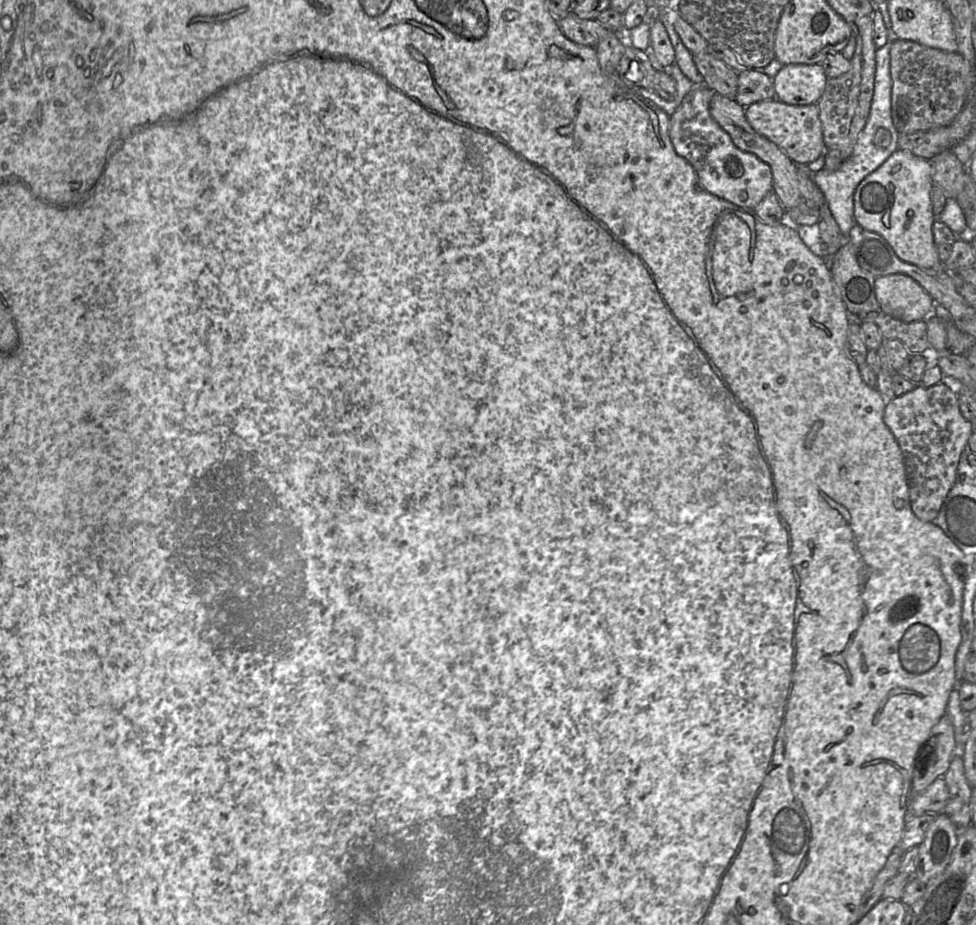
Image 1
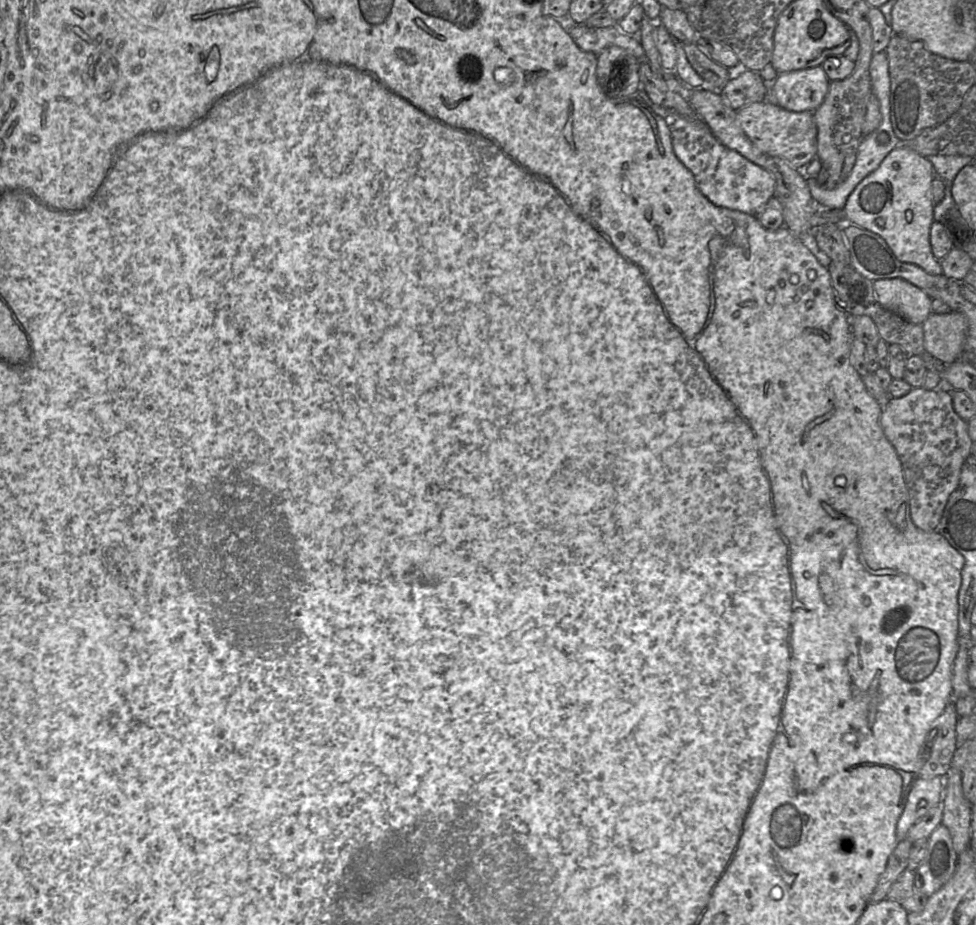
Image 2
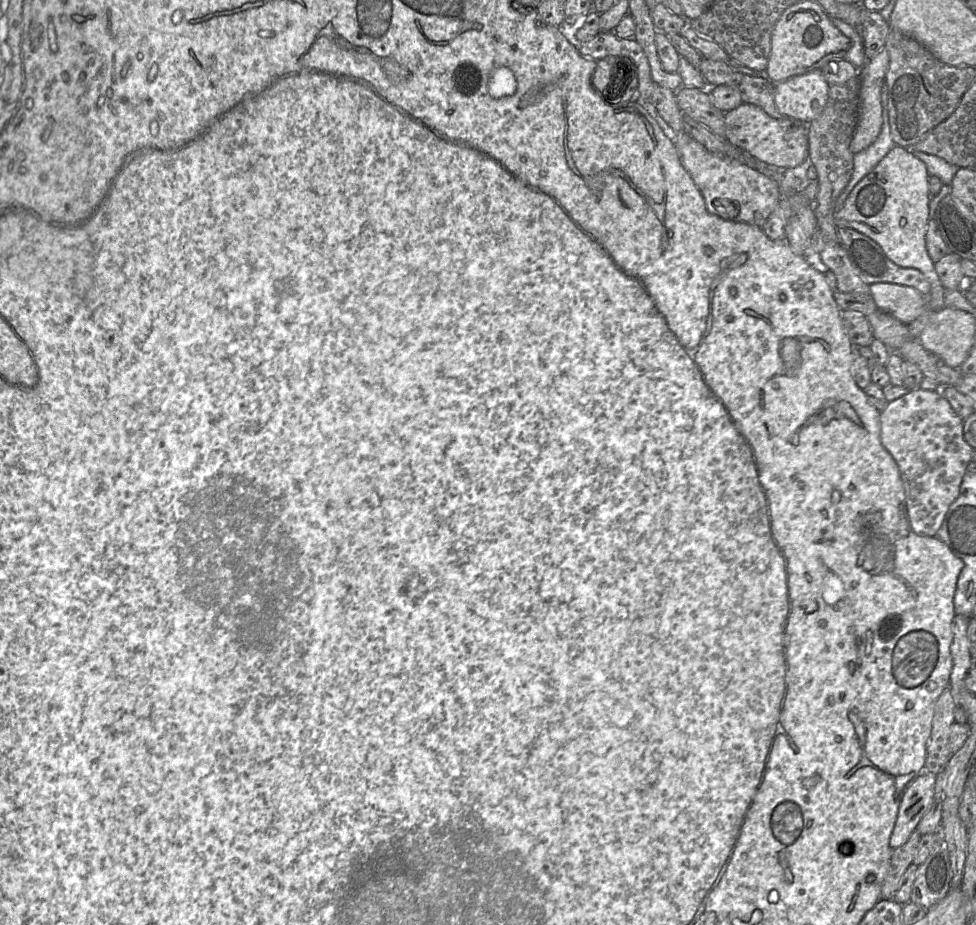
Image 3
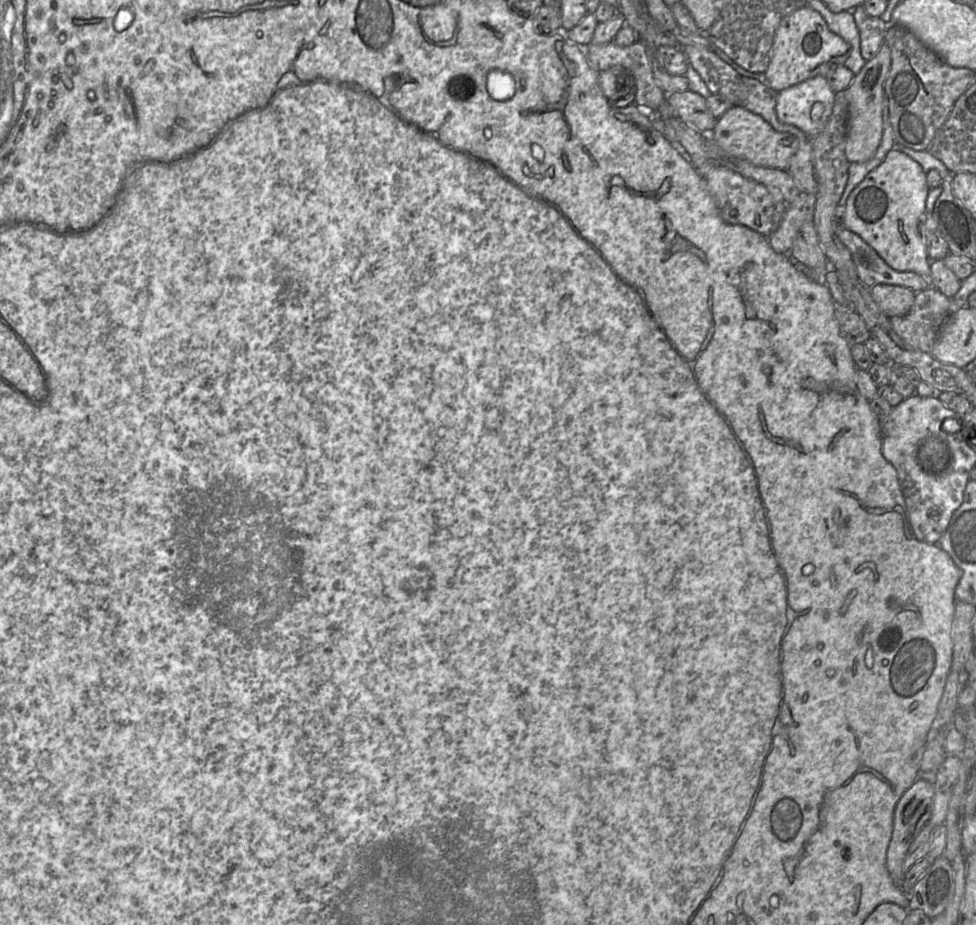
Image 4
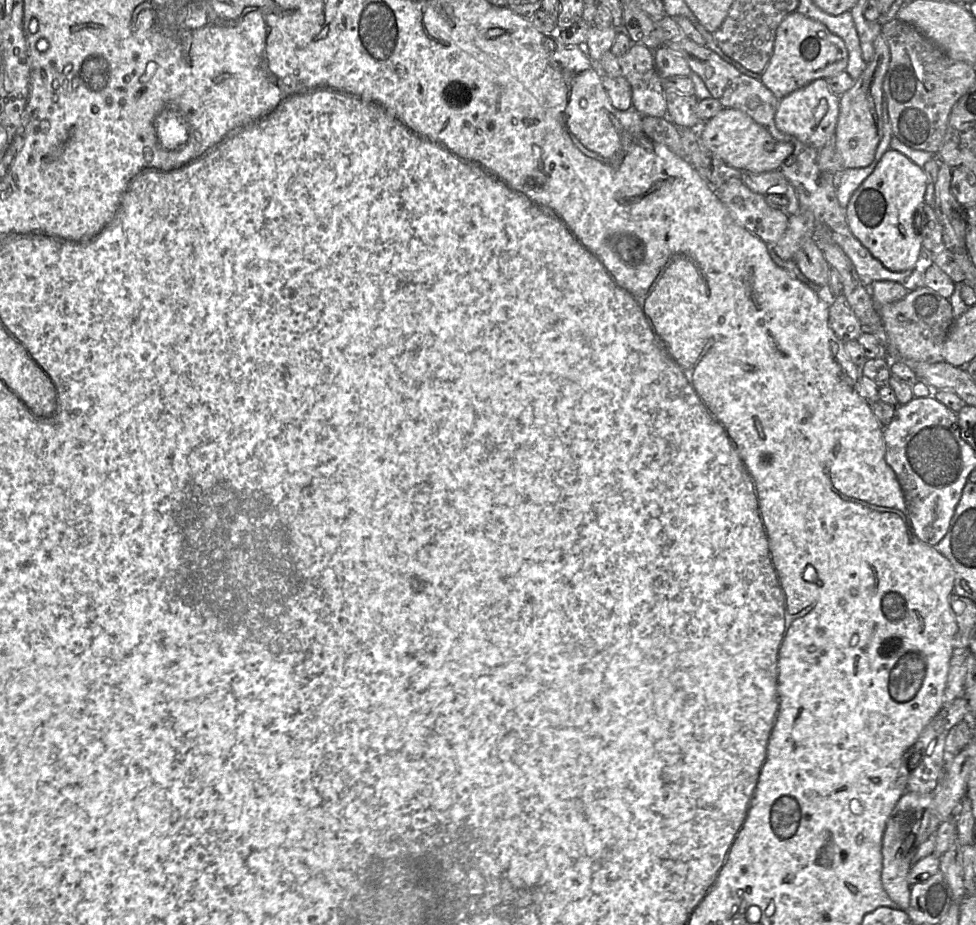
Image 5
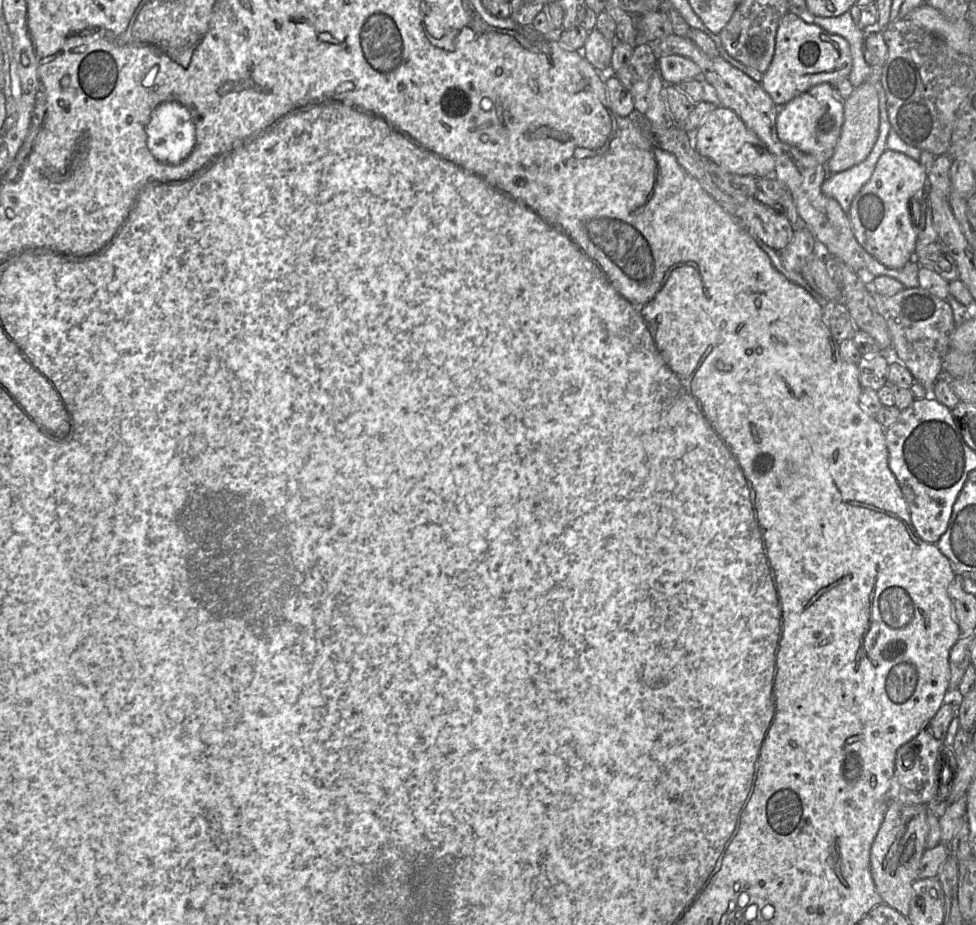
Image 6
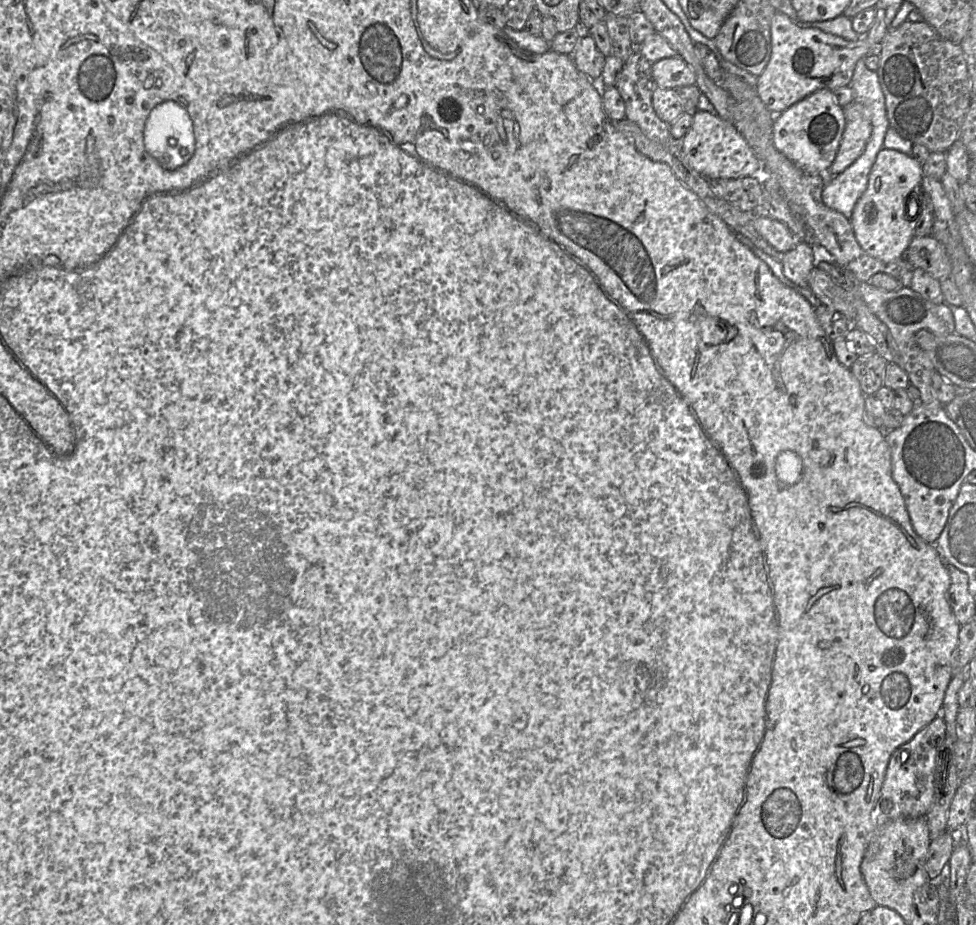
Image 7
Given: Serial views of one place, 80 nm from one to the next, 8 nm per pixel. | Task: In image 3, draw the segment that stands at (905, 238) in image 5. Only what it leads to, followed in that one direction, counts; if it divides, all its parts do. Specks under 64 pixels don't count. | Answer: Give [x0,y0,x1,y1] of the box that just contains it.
[834,145,946,310]

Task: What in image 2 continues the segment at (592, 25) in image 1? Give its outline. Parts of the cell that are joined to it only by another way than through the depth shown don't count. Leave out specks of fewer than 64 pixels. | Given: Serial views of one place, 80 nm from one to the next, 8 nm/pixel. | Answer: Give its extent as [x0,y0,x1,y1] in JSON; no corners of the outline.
[567,25,646,61]

